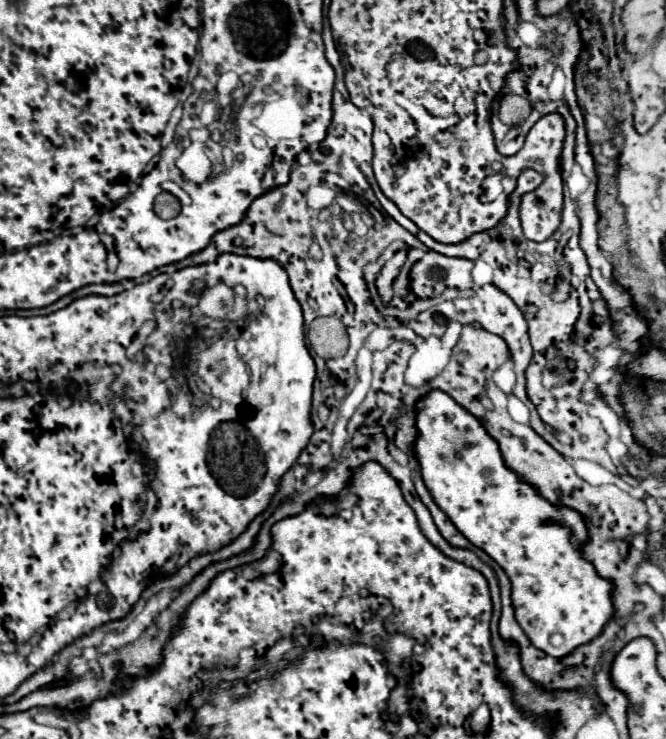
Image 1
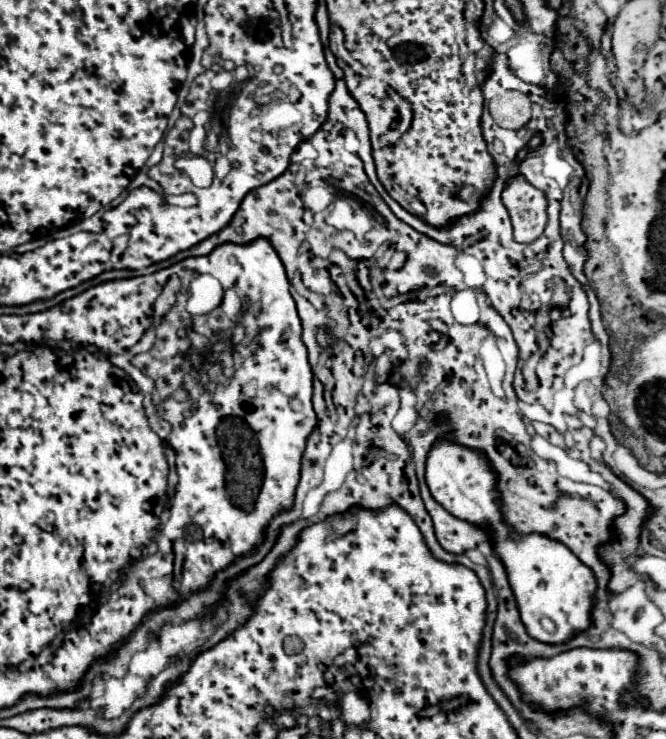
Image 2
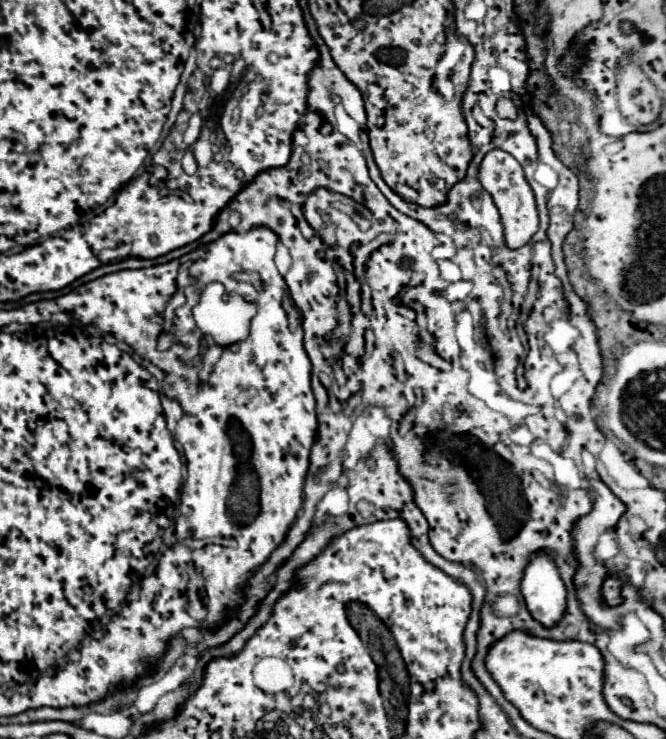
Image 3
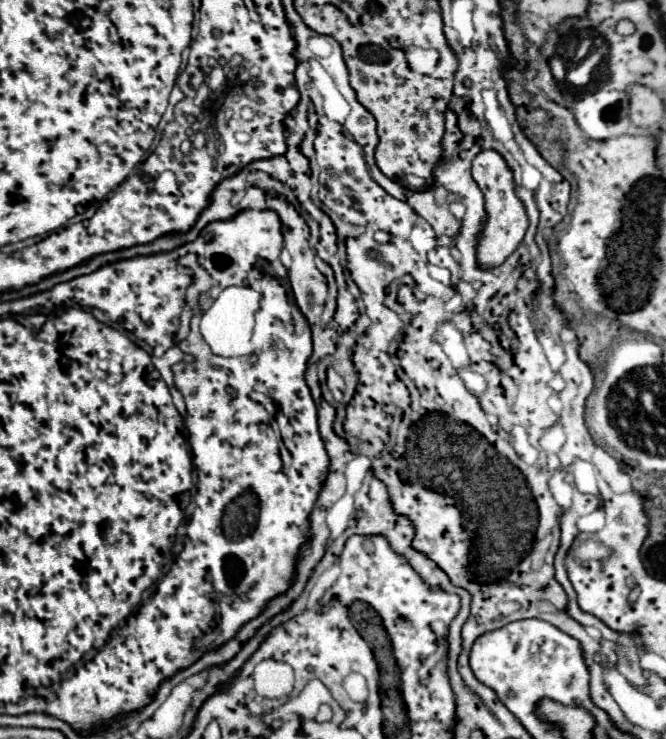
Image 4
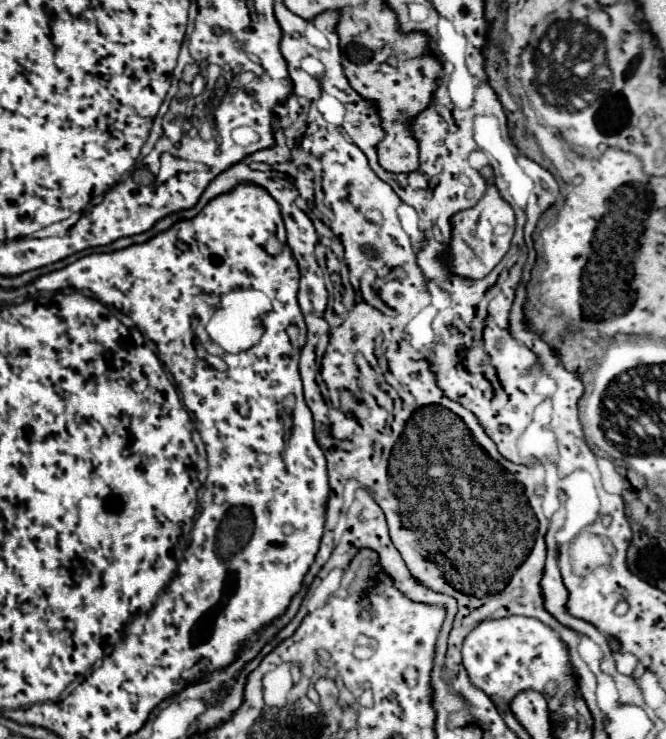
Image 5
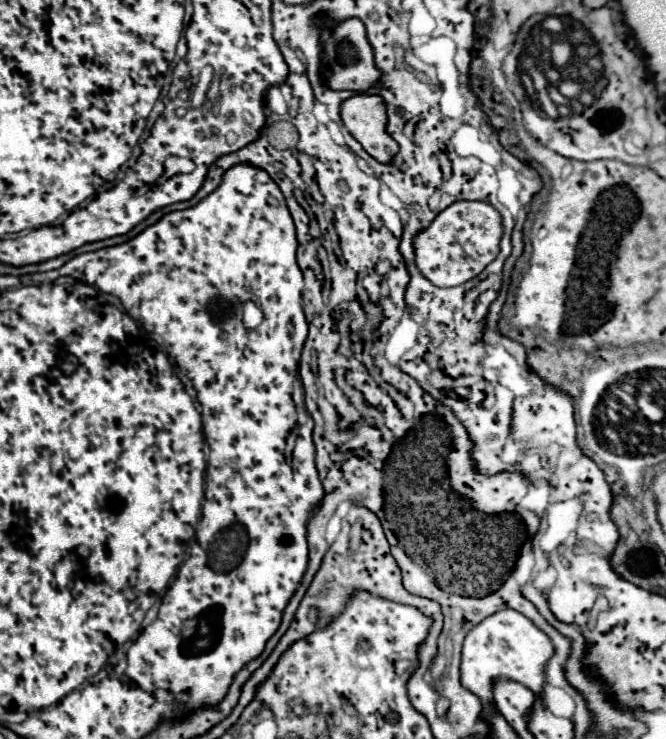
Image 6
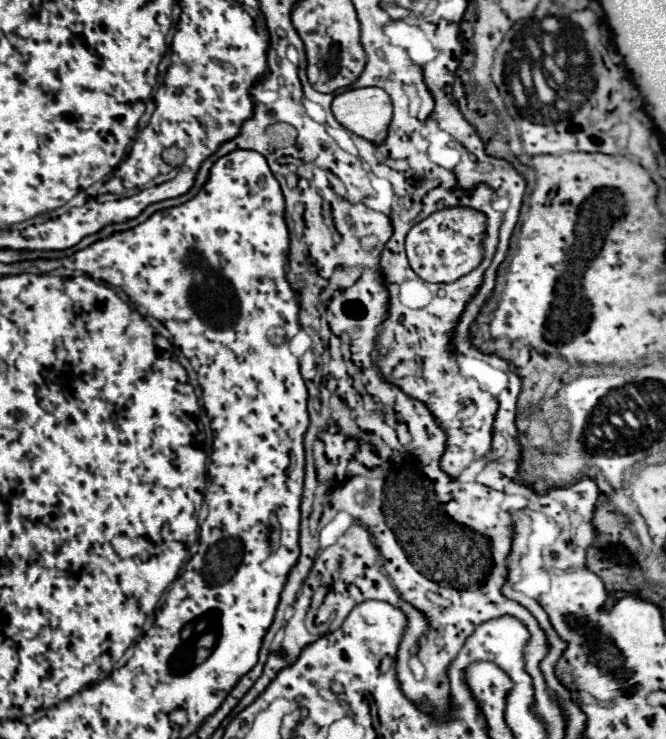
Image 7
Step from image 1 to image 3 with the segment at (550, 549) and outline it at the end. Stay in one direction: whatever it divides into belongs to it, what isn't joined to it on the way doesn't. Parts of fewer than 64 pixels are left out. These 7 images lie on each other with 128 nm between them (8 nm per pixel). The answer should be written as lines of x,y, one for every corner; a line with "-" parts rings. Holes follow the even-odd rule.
540,550
530,556
522,574
520,592
530,616
546,628
558,624
560,616
564,616
564,608
568,608
568,590
548,550

